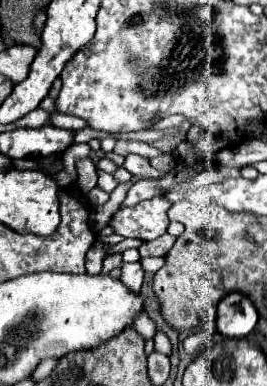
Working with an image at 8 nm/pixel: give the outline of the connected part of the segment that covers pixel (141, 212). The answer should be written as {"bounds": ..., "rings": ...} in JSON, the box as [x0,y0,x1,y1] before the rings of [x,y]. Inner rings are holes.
{"bounds":[109,196,171,242],"rings":[[[155,196],[131,208],[119,208],[111,216],[109,226],[113,234],[119,234],[123,238],[137,238],[145,242],[155,240],[163,236],[169,228],[169,216],[167,216],[169,208],[171,202],[167,198]]]}

